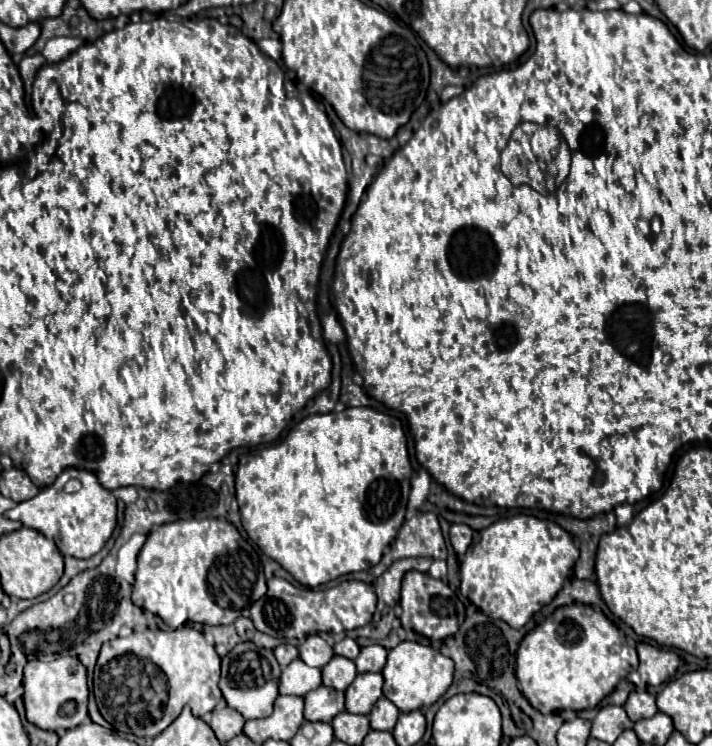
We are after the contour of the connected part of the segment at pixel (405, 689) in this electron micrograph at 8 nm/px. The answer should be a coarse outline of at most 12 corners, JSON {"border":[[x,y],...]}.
{"border":[[400,642],[382,670],[400,712],[432,706],[454,662],[420,642]]}

